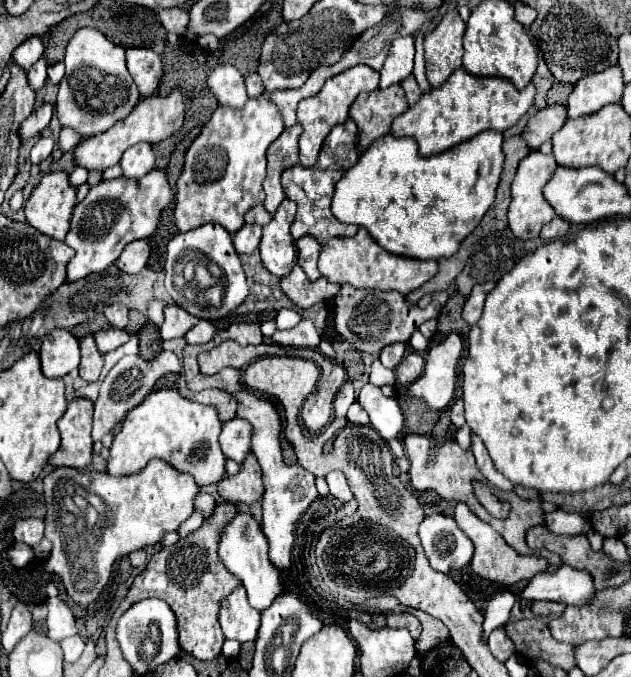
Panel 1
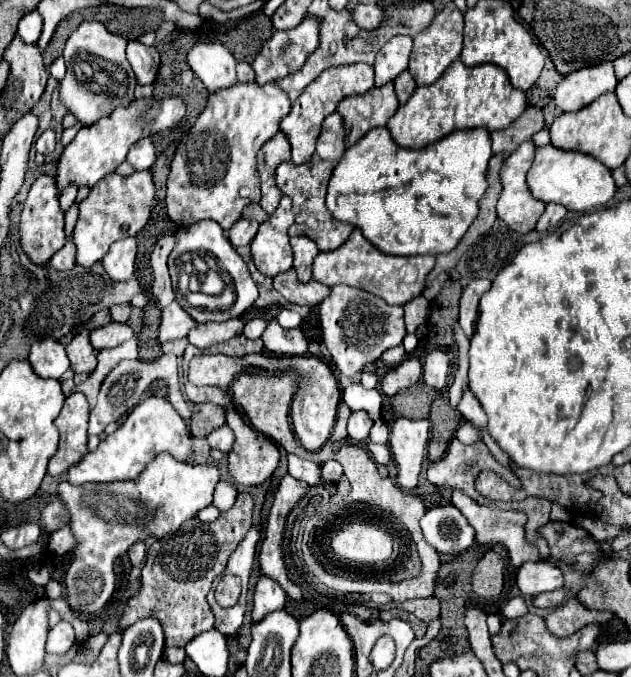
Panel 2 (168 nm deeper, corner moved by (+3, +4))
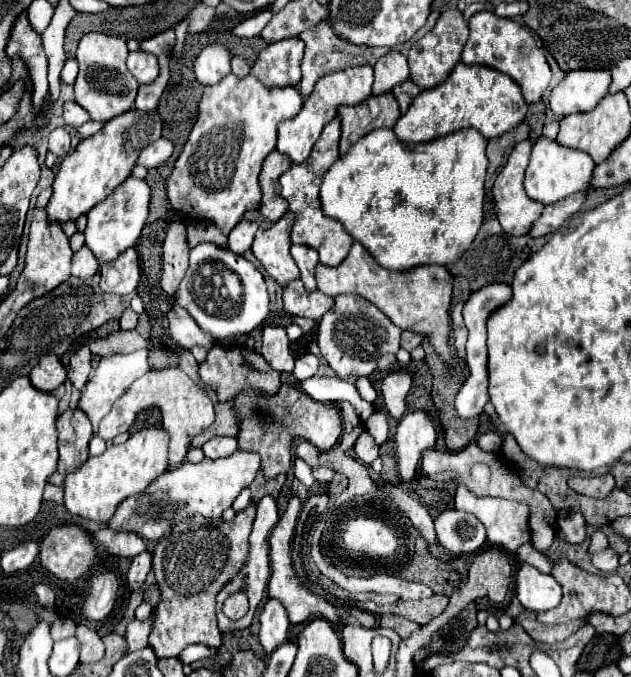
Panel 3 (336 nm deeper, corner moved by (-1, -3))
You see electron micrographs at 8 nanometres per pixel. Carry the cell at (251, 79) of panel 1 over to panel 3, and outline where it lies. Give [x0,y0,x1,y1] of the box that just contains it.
[230,56,250,78]

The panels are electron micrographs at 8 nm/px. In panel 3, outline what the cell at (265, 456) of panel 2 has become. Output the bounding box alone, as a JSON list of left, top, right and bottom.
[236,386,342,478]

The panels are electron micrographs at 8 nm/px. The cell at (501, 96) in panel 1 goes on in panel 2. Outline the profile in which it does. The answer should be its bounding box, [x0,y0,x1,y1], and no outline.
[388,59,526,149]

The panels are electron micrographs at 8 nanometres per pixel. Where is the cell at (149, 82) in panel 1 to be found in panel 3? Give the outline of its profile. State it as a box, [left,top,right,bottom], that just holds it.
[128,50,158,84]

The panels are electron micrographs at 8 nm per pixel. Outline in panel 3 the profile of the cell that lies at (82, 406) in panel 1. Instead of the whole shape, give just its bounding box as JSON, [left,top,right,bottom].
[48,408,92,486]

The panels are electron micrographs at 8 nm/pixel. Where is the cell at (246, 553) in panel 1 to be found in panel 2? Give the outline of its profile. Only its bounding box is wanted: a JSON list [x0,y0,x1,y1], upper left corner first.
[252,575,286,621]

